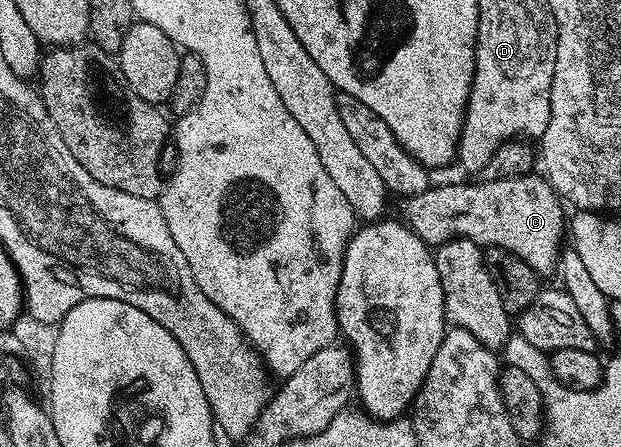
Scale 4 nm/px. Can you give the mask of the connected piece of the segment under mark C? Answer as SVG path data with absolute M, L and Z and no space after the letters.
M534 172L526 173L523 177L514 177L513 179L497 179L496 181L484 181L482 179L476 180L476 185L435 185L432 184L425 191L421 191L417 195L406 198L402 202L403 214L402 220L405 222L407 228L411 229L421 238L427 246L436 247L445 244L451 238L467 238L480 247L490 247L492 249L504 249L513 255L517 255L517 259L521 259L533 269L535 273L540 275L554 274L555 265L559 262L559 251L565 245L565 217L563 221L563 209L565 210L564 202L561 200L555 188L547 181L546 176L538 175L535 177Z

